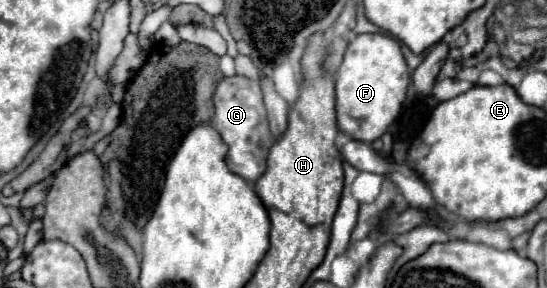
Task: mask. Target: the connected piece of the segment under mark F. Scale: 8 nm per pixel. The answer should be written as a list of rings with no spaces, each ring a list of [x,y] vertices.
[[[358,34],[346,48],[336,74],[336,120],[338,128],[354,140],[374,142],[400,116],[410,70],[400,44],[388,34]]]

